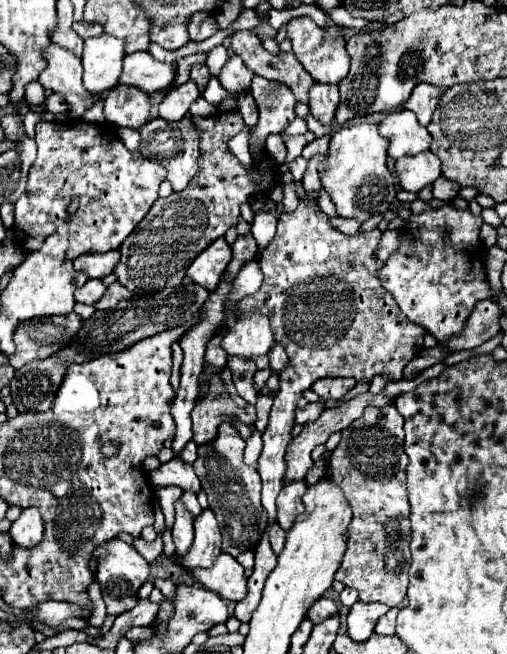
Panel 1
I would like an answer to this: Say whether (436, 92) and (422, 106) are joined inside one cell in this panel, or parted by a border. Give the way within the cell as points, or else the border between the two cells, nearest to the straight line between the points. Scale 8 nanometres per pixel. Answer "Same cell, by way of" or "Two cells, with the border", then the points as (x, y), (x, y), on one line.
Same cell, by way of (425, 92)

